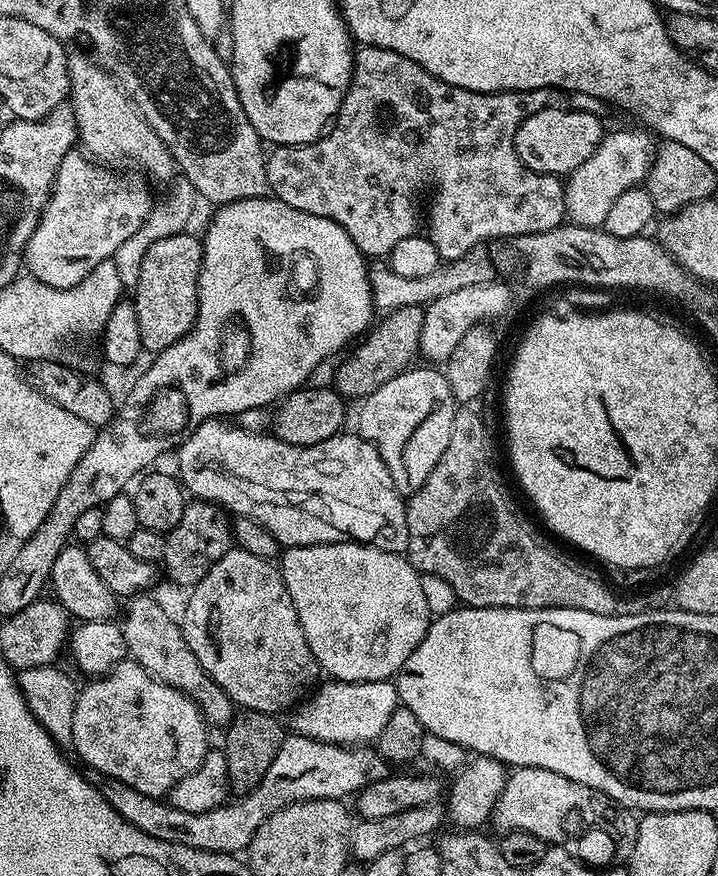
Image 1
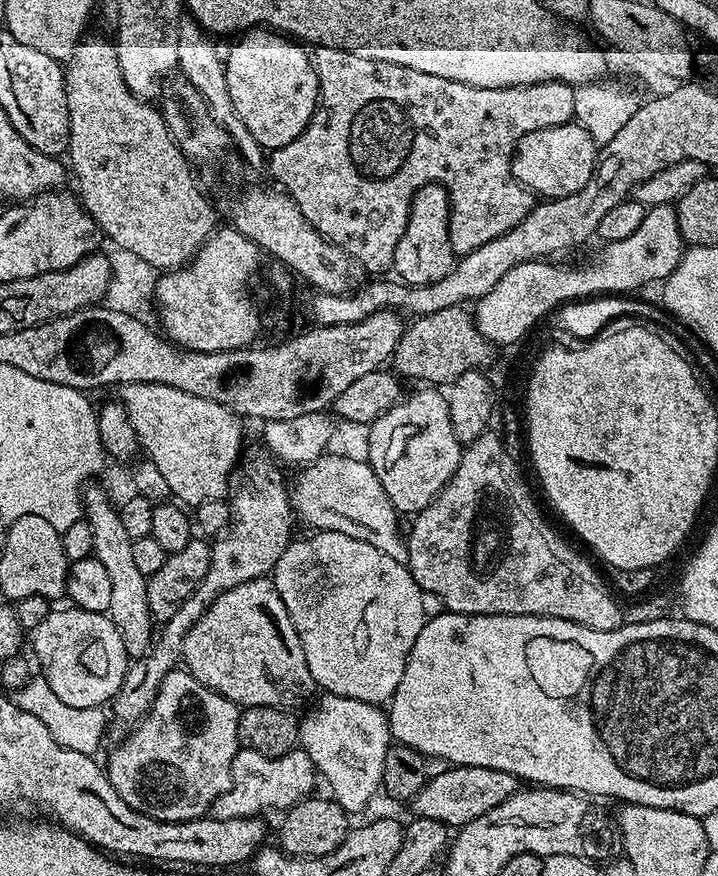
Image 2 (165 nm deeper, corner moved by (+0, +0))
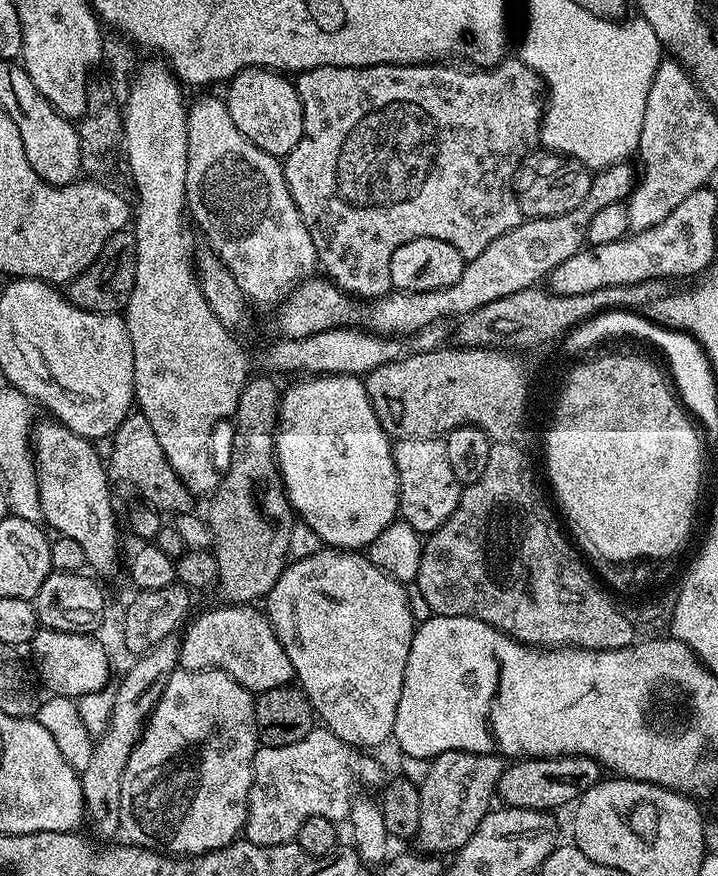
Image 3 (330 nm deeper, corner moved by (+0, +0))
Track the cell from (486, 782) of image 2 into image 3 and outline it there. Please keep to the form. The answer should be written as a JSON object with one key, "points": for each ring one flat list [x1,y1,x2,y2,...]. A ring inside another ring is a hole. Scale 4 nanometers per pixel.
{"points":[[538,756,520,758,509,763,496,787,496,796,509,808,525,808,535,812,551,813,552,808,563,804,571,805,580,799,590,786,602,779,602,765,599,760,588,756]]}

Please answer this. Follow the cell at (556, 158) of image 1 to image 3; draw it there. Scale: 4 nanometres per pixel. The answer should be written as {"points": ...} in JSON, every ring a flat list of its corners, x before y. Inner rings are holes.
{"points":[[540,150,525,156,520,167,516,169,514,181,516,201,521,213,533,220,561,216,584,203,592,185,592,177,593,173,571,156]]}

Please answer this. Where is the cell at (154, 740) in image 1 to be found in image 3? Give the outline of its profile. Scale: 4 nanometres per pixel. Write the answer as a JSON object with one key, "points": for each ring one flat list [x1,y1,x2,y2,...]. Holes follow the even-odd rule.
{"points":[[203,668,201,672,178,670,164,684,164,694,156,703,156,708,144,725,144,735,139,744,130,754,126,762,126,770,122,774,122,806,120,807,120,832,131,843,140,848,155,848,173,856,201,856,204,852,218,850,227,844,233,844,243,833,244,823,248,817,248,795,252,785,252,763,258,747,256,735,256,719,254,706,256,701,253,693,242,686,230,674,217,668]]}

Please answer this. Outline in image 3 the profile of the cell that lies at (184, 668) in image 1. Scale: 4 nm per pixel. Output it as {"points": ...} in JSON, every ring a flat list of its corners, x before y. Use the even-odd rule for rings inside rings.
{"points":[[37,423,34,428,36,481,43,523,53,533,79,542,86,553,87,567,101,577,108,576,120,560,120,532,116,529,116,512,112,509,112,492,108,489,109,469,105,461,104,464,100,461,92,445,95,443,89,437,74,434,65,424,48,423,52,424]]}

